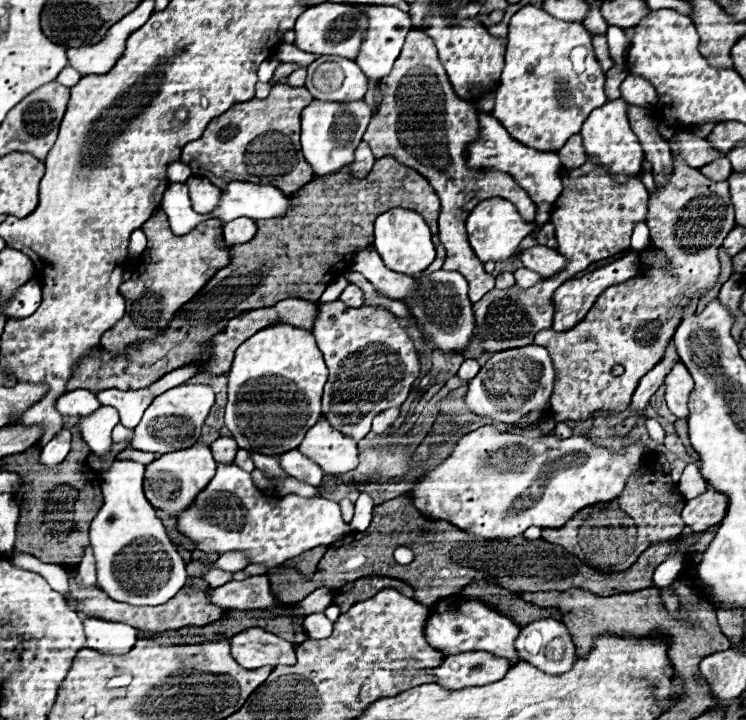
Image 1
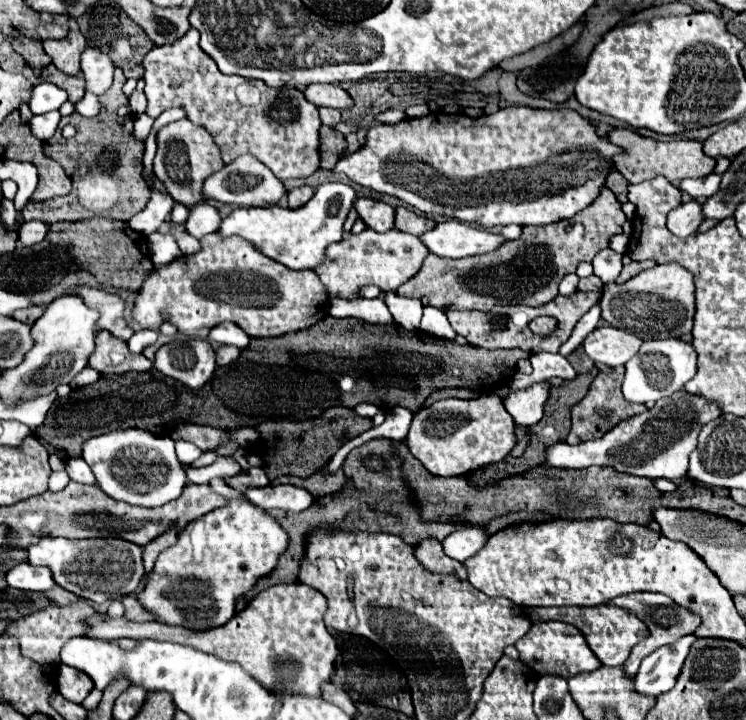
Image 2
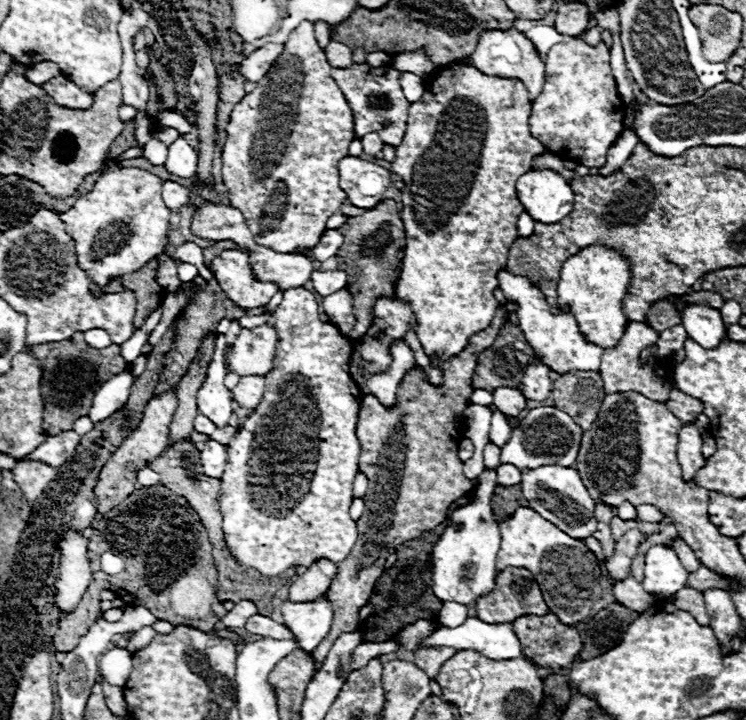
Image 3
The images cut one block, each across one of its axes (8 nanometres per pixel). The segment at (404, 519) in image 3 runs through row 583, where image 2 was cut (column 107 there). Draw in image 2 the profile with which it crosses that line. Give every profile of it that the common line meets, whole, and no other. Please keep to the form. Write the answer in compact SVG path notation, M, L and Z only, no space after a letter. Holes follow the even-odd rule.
M100 330L96 334L96 350L88 360L88 366L104 376L110 376L126 372L144 372L152 368L152 362L146 356L132 354L126 342Z

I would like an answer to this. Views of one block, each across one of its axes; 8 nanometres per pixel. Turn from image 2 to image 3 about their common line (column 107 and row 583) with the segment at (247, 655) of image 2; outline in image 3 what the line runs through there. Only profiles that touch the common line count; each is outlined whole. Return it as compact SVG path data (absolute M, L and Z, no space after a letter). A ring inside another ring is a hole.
M632 576L614 584L614 596L616 596L618 604L622 604L622 606L626 606L638 614L646 612L654 604L654 598Z

